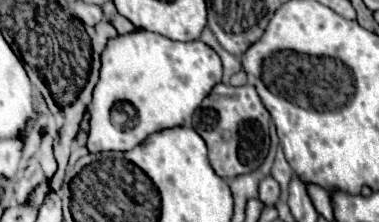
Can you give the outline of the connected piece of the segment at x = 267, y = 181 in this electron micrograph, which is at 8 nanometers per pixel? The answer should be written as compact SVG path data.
M266 176L260 182L260 200L266 206L274 206L278 202L278 198L280 198L280 186L278 186L278 182L272 176Z

